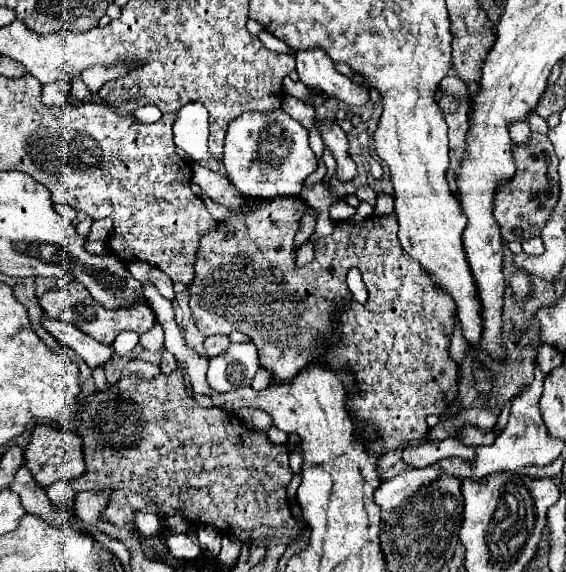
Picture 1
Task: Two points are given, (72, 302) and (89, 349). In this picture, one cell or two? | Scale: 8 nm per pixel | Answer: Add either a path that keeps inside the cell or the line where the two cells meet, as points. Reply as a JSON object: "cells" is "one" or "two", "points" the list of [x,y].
{"cells":"two","points":[[44,315],[74,325],[74,327],[83,331],[86,335],[91,335],[94,339],[100,341],[100,343],[111,345]]}

